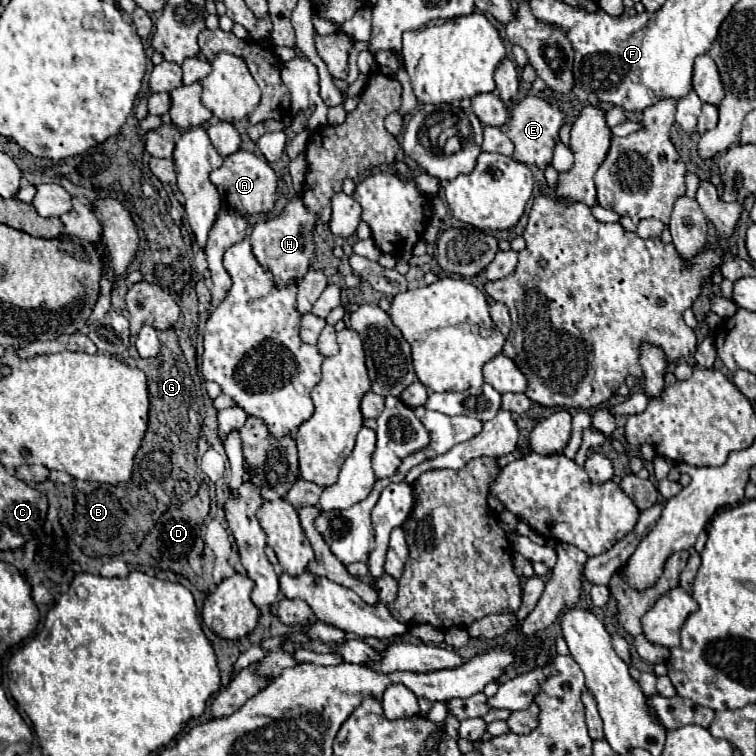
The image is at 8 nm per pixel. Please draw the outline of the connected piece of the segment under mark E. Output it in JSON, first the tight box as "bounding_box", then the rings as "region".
{"bounding_box":[500,98,564,170],"region":[[[524,98],[512,108],[512,118],[506,122],[500,130],[512,140],[514,154],[512,158],[522,164],[534,164],[540,170],[546,170],[546,166],[552,162],[552,152],[556,144],[560,142],[560,128],[564,126],[564,114],[560,108],[548,104],[540,98]]]}

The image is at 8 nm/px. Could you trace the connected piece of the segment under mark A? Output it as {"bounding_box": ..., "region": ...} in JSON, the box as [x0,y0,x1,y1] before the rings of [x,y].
{"bounding_box":[210,150,276,216],"region":[[[238,150],[238,152],[226,156],[224,164],[210,174],[210,180],[218,188],[222,202],[226,202],[224,206],[230,206],[230,208],[234,208],[234,210],[238,210],[246,216],[268,212],[268,210],[274,208],[274,202],[276,202],[276,174],[266,160],[258,158],[252,152]]]}

